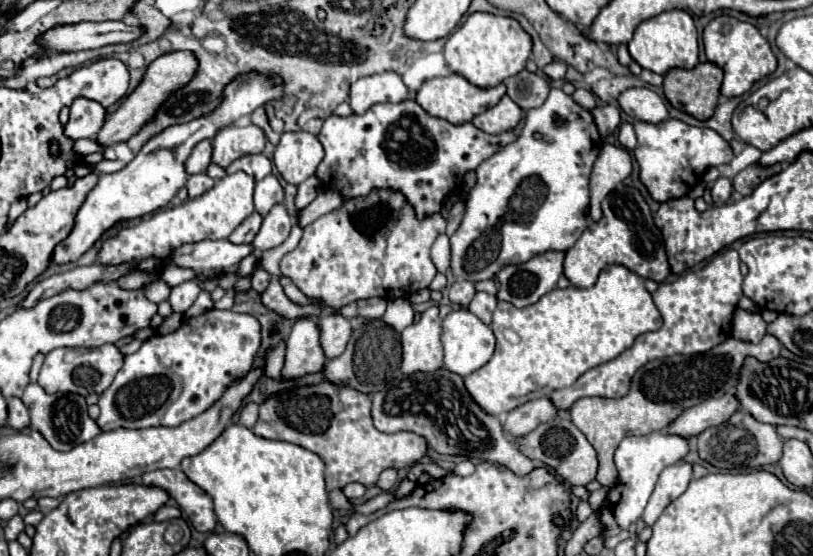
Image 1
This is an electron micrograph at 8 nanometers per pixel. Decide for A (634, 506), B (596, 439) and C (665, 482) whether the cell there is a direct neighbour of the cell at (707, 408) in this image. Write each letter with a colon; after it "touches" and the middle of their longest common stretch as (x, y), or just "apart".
A: touches (679, 435)
B: touches (697, 405)
C: apart

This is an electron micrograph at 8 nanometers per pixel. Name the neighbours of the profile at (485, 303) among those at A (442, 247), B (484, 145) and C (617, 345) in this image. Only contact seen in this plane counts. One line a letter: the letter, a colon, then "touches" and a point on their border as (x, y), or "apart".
A: apart
B: apart
C: touches (492, 313)

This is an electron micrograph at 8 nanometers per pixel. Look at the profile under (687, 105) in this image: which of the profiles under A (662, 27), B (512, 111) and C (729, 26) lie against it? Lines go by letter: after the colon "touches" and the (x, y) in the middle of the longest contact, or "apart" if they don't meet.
A: touches (681, 67)
B: apart
C: touches (723, 74)

